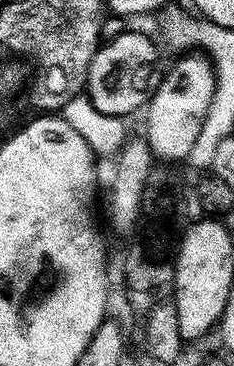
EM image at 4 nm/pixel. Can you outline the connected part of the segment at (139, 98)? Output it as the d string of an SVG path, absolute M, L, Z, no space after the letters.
M127 29L122 35L99 46L88 69L85 94L100 113L129 117L133 111L141 112L149 104L160 82L157 67L157 45L148 36Z

